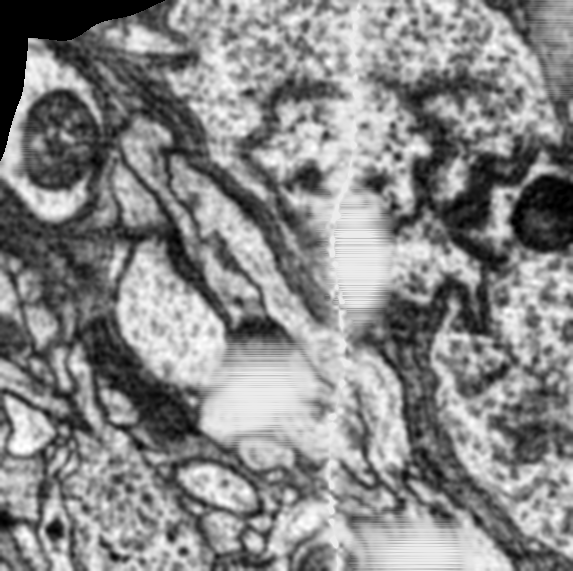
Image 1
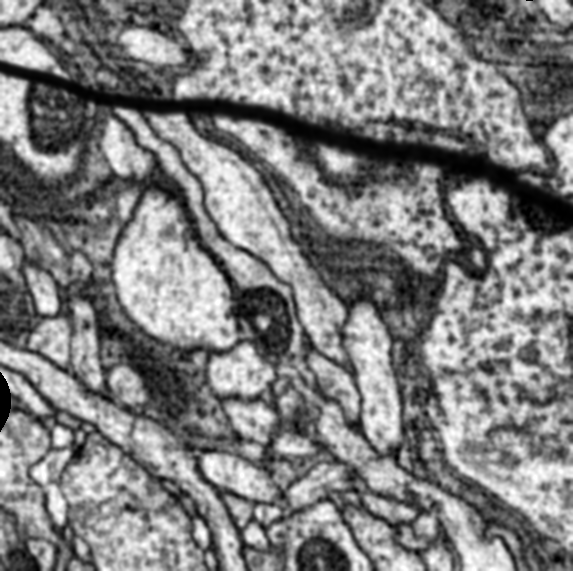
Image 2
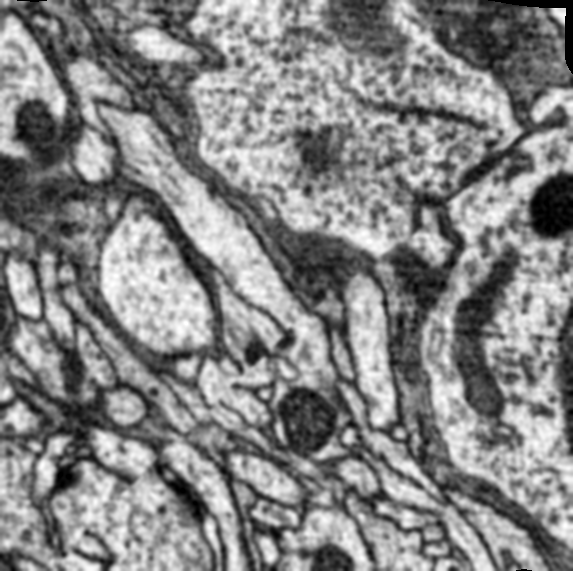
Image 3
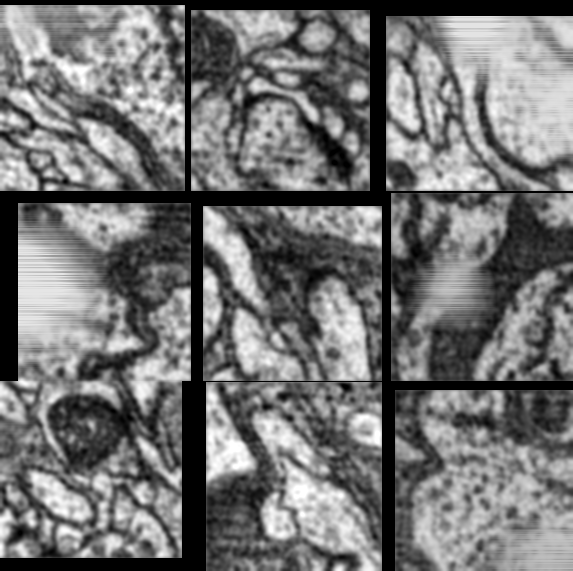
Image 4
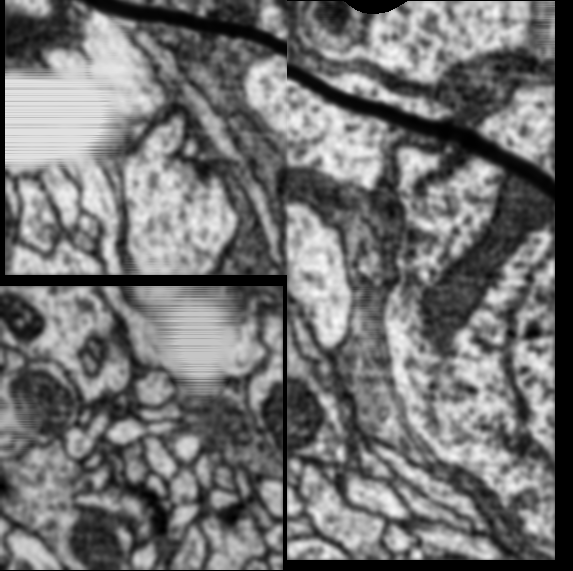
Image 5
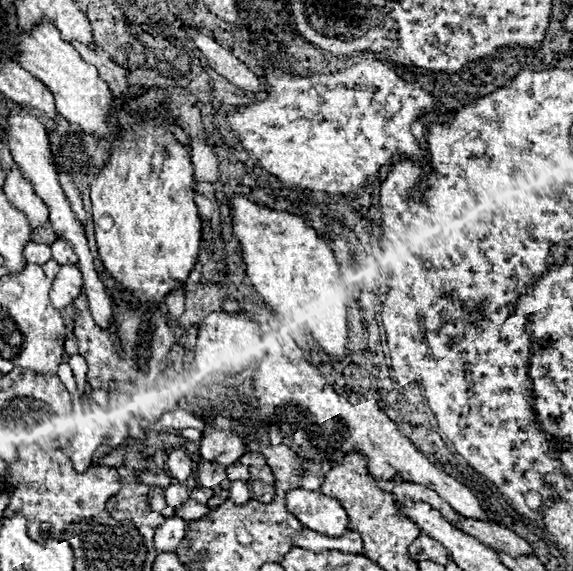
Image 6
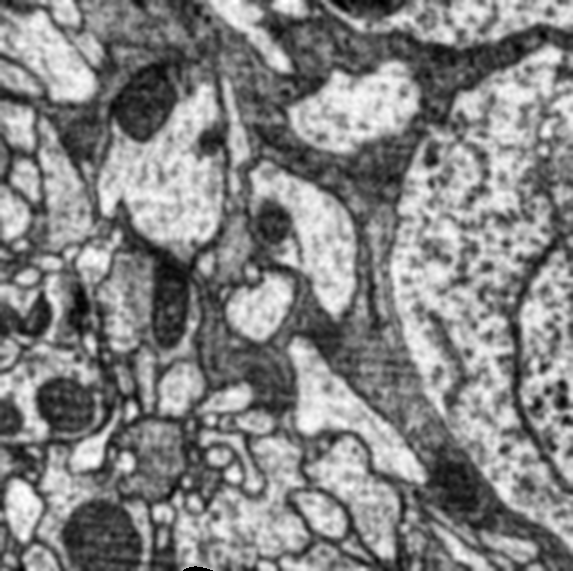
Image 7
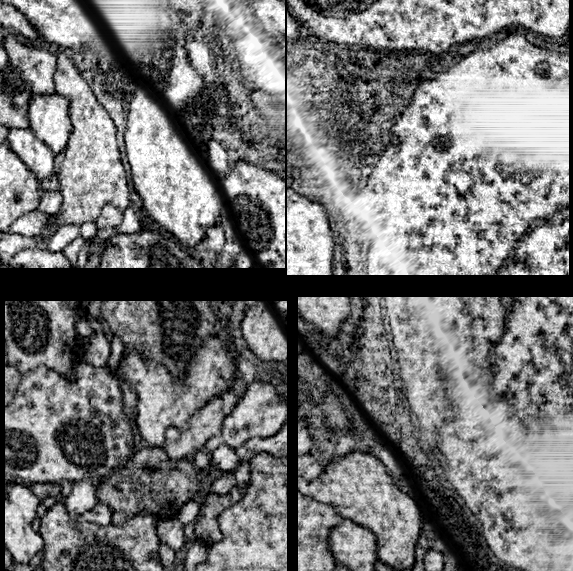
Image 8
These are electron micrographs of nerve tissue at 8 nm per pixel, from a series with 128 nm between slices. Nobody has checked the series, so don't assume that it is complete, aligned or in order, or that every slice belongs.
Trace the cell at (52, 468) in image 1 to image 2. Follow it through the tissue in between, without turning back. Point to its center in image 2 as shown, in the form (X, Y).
(61, 437)

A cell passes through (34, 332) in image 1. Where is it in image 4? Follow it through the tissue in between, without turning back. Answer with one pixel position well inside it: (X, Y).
(401, 92)

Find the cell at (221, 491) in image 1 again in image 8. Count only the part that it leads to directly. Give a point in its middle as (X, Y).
(354, 546)

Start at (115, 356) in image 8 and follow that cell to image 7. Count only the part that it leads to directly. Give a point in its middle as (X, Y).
(132, 409)

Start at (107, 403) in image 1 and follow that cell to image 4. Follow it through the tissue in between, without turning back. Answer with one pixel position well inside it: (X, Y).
(316, 37)

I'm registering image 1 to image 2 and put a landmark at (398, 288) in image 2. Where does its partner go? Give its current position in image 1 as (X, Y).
(394, 297)

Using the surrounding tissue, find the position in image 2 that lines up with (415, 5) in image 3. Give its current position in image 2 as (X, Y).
(421, 11)

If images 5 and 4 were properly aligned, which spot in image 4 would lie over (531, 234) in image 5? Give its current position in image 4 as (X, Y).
(539, 265)

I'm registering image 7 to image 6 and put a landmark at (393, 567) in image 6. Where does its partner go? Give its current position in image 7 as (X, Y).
(387, 560)

